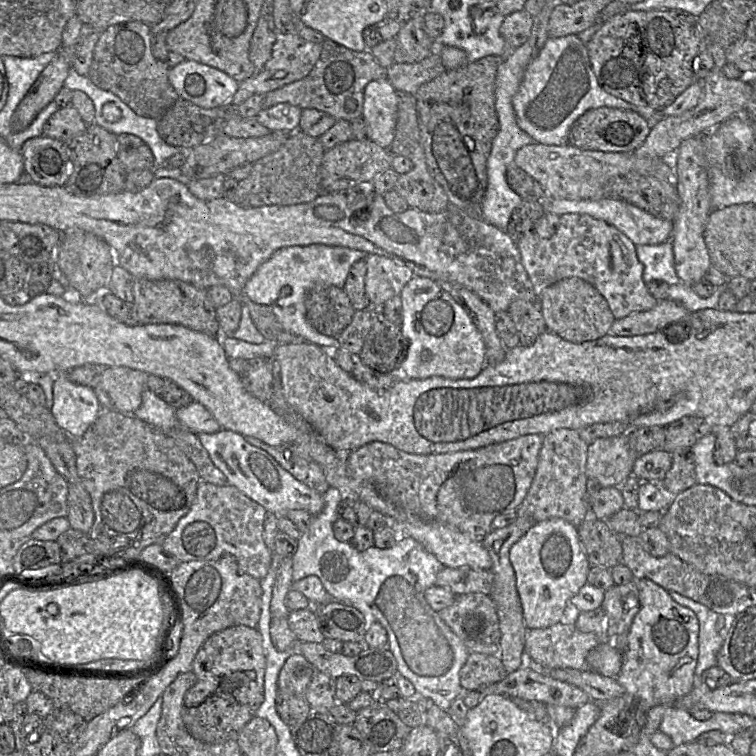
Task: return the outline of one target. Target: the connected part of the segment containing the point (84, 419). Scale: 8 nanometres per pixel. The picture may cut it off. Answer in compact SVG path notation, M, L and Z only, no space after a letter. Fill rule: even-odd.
M54 373L51 412L71 439L81 437L102 410L94 388L71 382L66 373Z

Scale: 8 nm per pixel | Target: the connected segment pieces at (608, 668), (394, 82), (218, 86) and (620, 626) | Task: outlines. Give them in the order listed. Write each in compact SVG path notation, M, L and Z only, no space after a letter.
M608 640L601 642L586 656L588 670L594 671L604 677L615 678L623 664L623 652L618 650Z
M438 53L415 63L394 63L386 70L386 79L397 92L415 94L418 88L446 71Z
M188 59L169 69L168 80L179 98L202 108L228 103L238 89L238 82L225 72Z
M635 580L613 586L604 591L602 609L605 613L605 636L615 638L628 632L640 609Z

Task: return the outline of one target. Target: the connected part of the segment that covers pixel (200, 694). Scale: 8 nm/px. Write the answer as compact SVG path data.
M237 625L212 634L201 646L192 664L196 683L186 692L182 706L182 720L195 739L209 744L237 739L243 727L256 716L264 701L266 657L262 635L256 627Z

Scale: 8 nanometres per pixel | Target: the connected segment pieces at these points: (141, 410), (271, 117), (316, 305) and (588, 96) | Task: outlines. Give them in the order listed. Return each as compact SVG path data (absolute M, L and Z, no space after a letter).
M146 388L142 394L141 406L134 412L134 416L163 432L168 432L179 426L175 410Z
M279 103L269 108L263 108L256 120L271 132L291 133L299 130L302 109L288 104Z
M311 284L310 290L303 293L306 319L319 333L337 338L349 325L354 308L343 288L329 284Z
M575 34L547 39L539 54L527 66L513 98L519 127L532 137L534 143L546 145L568 144L573 123L586 111L599 107L634 111L647 120L649 127L664 118L662 110L638 107L605 92L592 71L586 45Z

